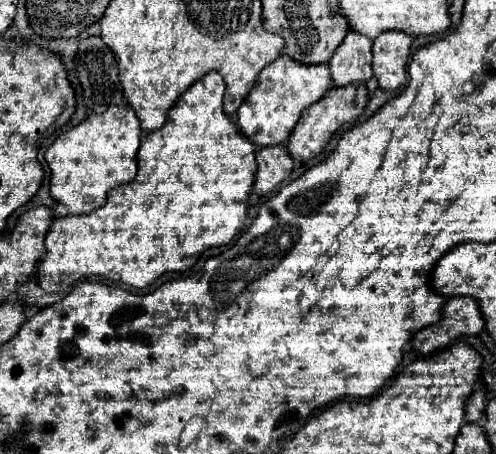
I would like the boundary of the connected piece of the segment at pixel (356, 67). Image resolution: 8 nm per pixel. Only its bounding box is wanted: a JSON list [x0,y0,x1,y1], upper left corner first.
[328,32,372,88]

